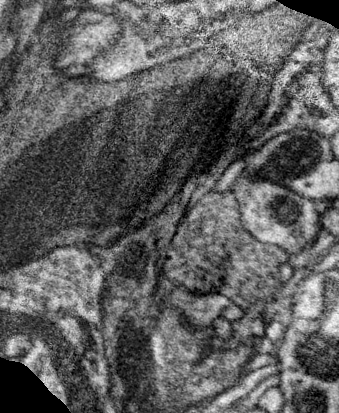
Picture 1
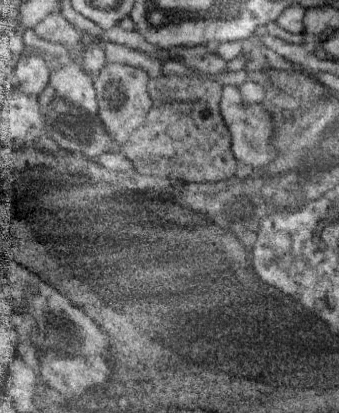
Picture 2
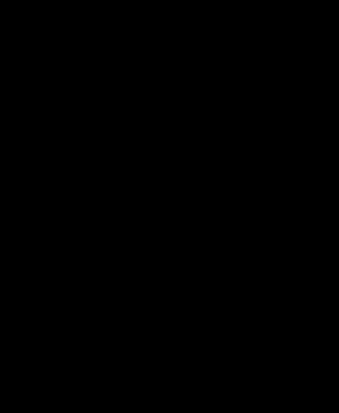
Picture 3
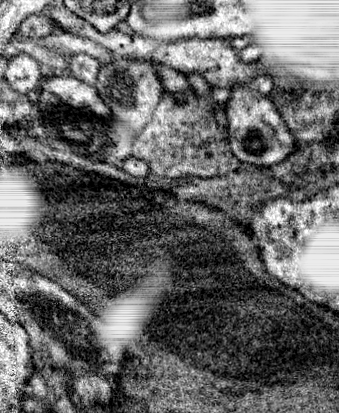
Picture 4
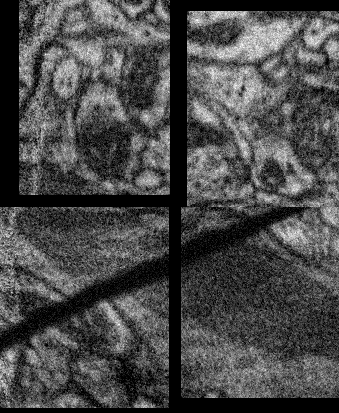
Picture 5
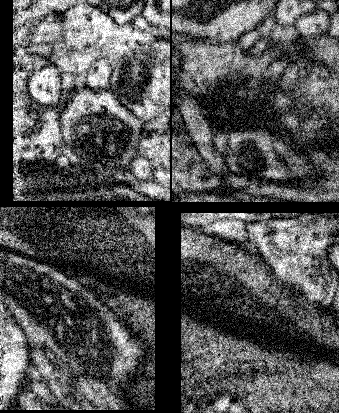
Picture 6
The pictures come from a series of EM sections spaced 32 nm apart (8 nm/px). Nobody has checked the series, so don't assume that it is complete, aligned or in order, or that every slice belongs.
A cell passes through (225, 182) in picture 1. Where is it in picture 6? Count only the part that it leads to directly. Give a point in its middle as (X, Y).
(141, 168)

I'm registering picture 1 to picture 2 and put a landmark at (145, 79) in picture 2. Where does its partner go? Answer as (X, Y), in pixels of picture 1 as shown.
(287, 252)

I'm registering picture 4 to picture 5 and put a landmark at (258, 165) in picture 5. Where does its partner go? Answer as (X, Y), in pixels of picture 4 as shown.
(238, 131)

